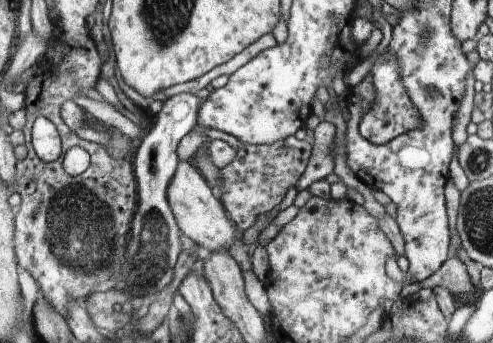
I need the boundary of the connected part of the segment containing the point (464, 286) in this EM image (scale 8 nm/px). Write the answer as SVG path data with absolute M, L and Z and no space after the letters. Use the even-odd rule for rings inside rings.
M449 256L439 270L433 272L425 281L419 284L404 283L401 288L401 300L408 299L417 288L440 287L449 292L452 299L461 300L462 302L475 303L477 294L475 288L470 282L465 264L455 256Z

